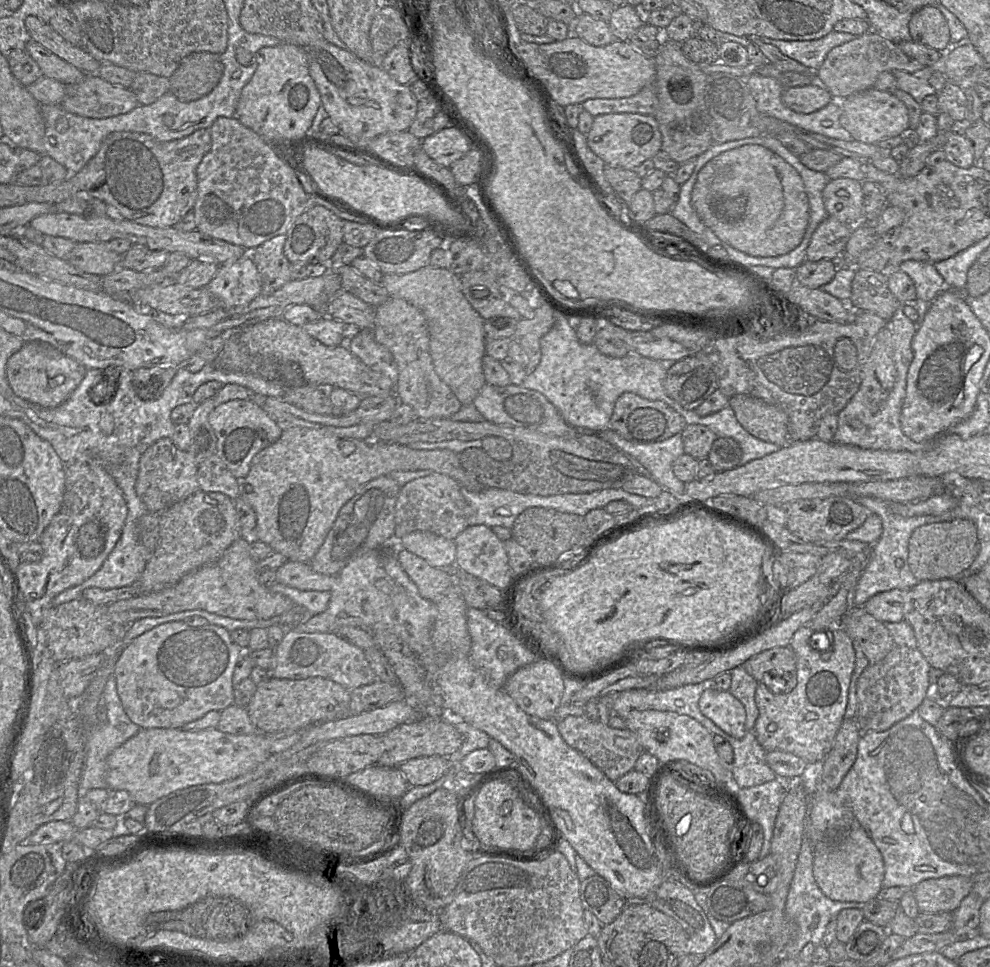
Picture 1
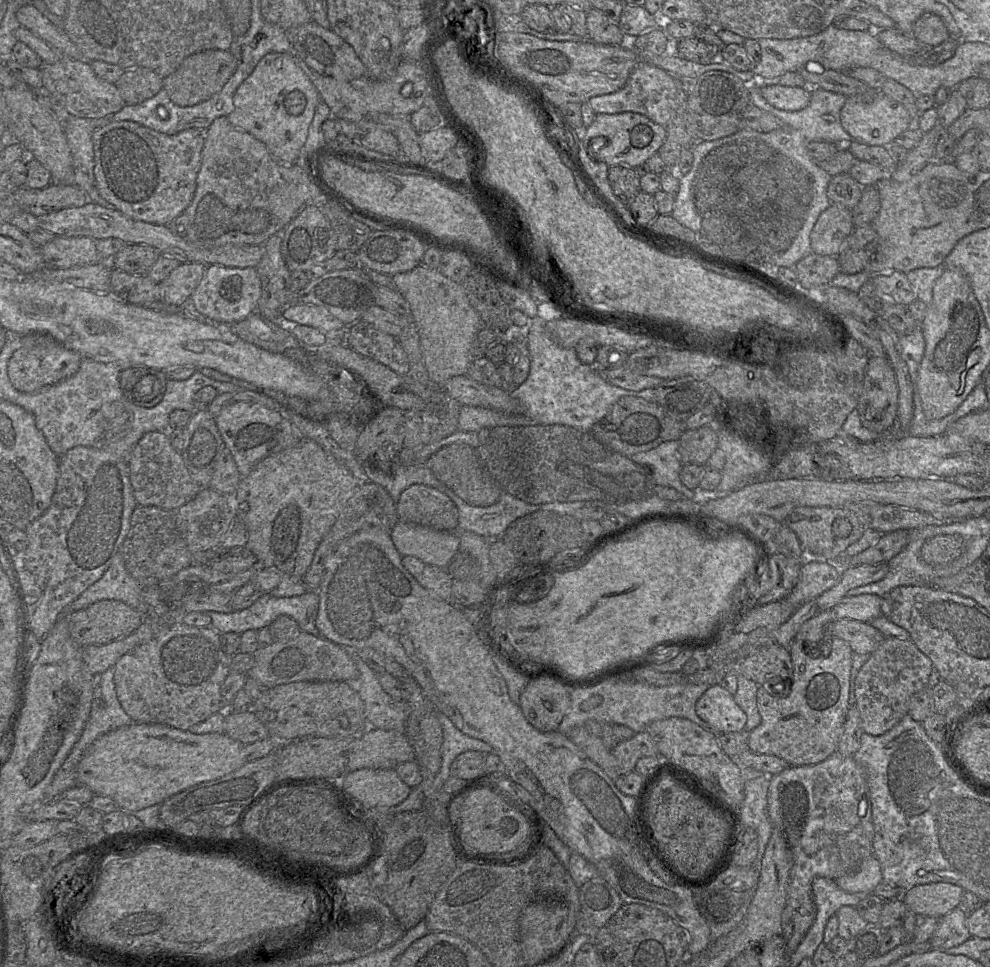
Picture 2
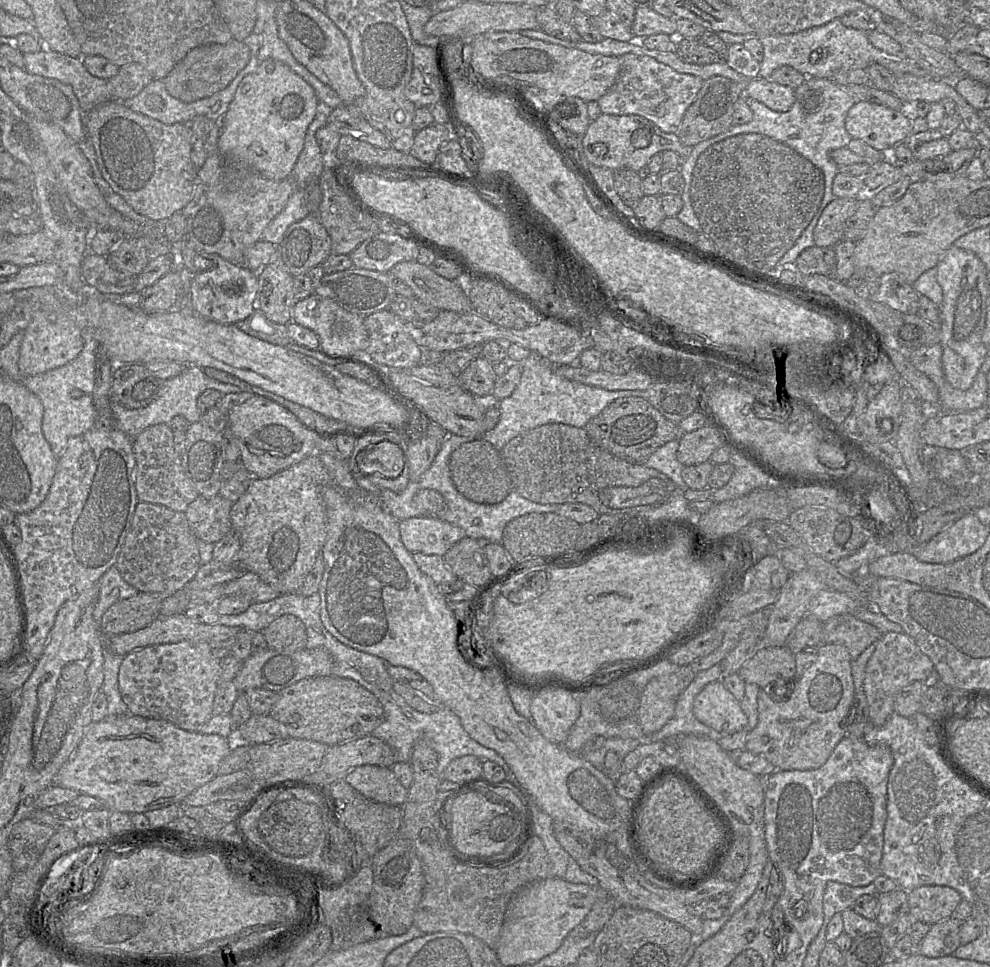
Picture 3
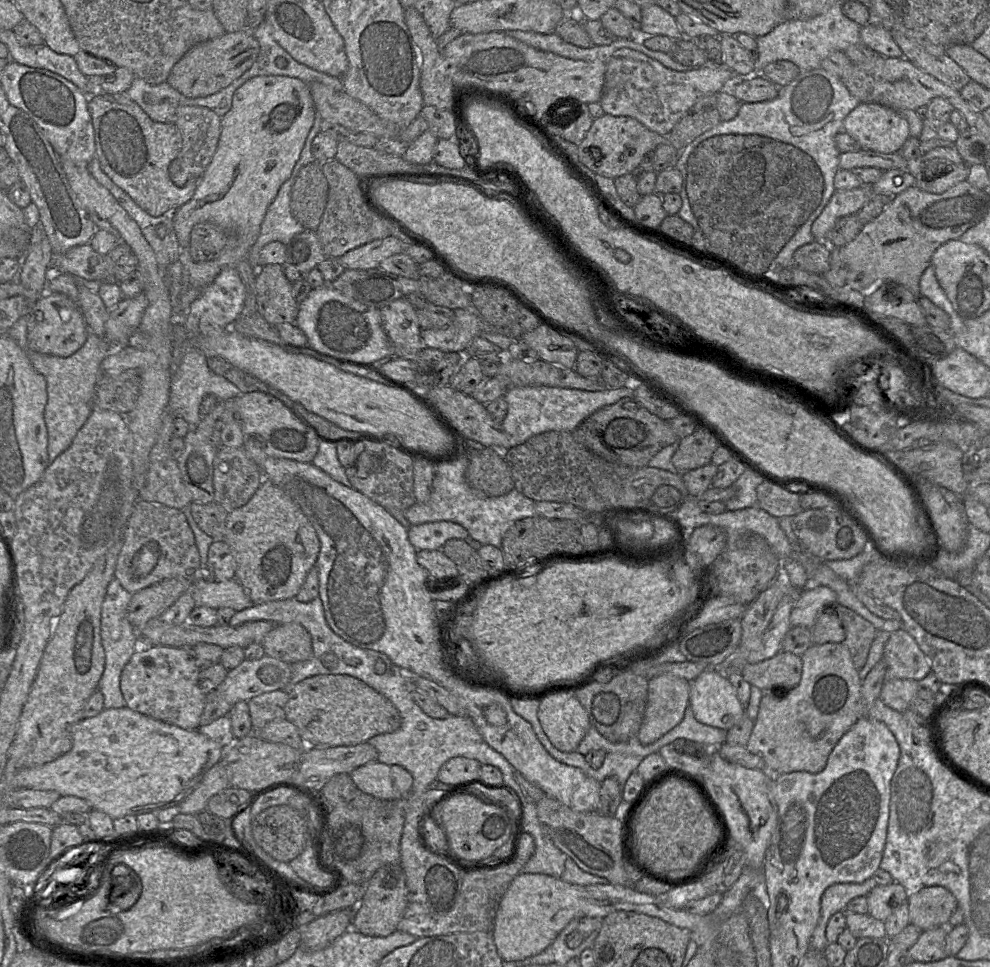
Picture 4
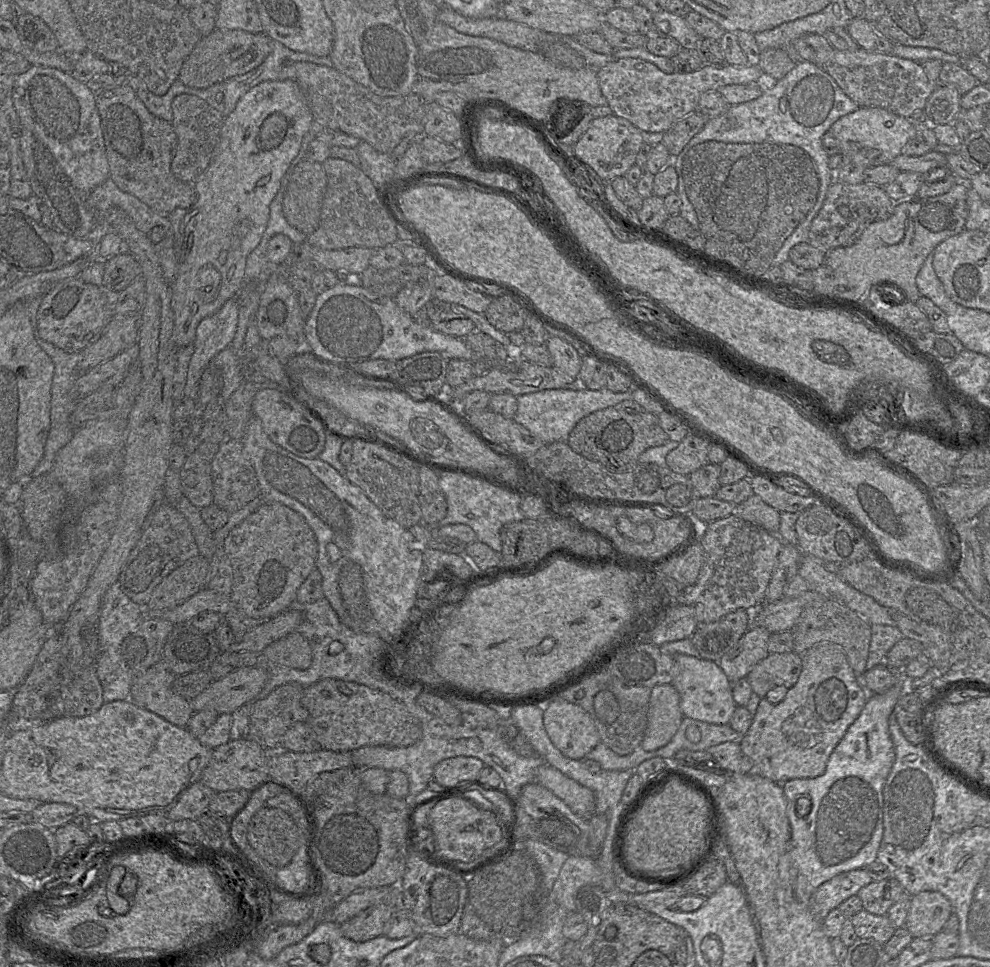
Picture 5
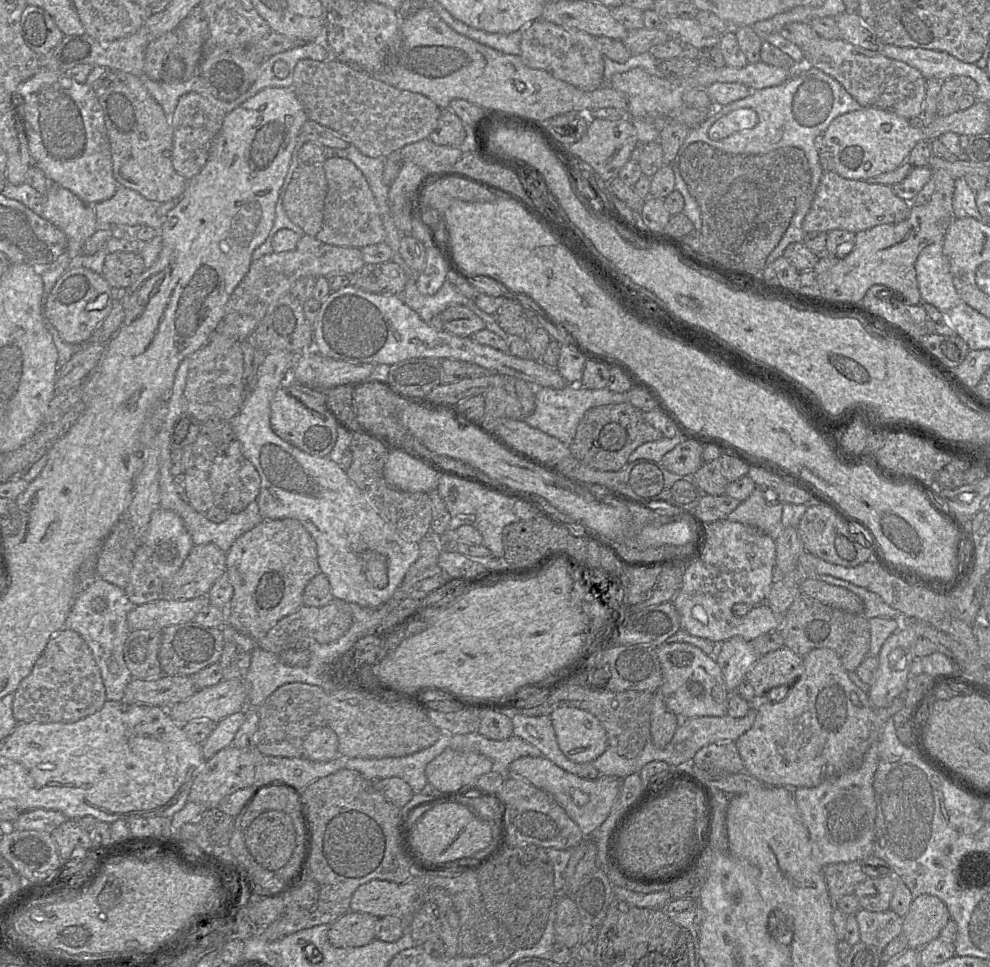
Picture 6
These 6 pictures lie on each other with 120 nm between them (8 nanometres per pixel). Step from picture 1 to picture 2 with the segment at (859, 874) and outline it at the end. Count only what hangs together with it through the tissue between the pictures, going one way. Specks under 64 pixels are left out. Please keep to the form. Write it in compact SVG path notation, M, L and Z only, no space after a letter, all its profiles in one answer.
M874 855L863 859L851 873L835 879L836 884L847 893L865 892L868 894L871 894L882 881L880 863Z

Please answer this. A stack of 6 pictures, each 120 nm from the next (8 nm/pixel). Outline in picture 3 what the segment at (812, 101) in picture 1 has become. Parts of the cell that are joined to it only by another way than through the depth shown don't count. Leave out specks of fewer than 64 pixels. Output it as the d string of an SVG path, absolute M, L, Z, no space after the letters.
M760 76L745 81L744 96L765 104L777 112L787 112L795 101L793 88Z

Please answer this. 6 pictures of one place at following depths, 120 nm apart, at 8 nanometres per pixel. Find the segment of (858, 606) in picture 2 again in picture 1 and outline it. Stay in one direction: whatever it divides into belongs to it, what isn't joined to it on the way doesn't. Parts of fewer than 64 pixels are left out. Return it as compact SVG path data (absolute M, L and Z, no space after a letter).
M893 589L872 596L862 607L882 623L904 621L907 590Z

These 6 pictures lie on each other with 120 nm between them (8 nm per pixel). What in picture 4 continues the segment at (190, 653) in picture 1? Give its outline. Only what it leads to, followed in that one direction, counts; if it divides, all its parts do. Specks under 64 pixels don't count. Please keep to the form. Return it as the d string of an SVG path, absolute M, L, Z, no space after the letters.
M141 644L120 676L120 689L126 707L185 730L196 730L206 698L198 686L199 672L200 668L188 648Z

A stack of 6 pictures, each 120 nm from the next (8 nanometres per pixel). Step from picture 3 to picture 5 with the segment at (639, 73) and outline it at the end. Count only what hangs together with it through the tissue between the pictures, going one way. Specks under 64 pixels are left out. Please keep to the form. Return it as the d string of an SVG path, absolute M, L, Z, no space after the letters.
M620 58L597 71L601 91L613 114L628 120L642 132L666 132L679 120L694 113L700 96L732 84L769 82L759 65L705 65L689 72L667 74L655 64L640 58Z

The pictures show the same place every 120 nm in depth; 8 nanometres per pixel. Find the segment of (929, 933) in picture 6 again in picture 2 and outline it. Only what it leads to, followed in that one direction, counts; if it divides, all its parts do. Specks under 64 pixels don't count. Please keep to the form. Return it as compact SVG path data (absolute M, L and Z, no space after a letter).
M934 882L916 885L902 892L902 899L917 915L941 918L960 906L964 889L956 884Z

